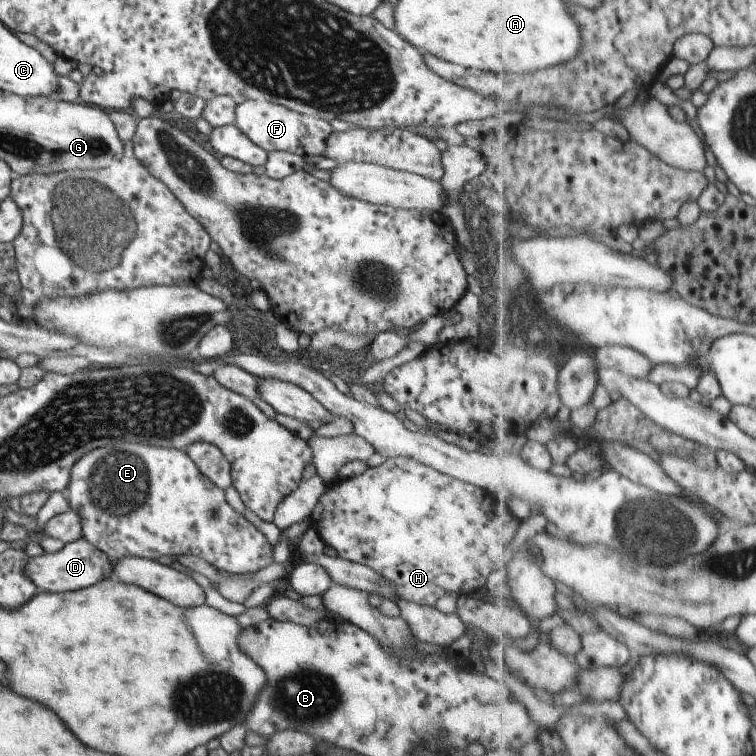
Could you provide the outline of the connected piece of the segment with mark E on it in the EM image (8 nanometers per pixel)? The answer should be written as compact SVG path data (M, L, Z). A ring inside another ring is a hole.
M123 440L117 442L117 444L111 443L111 446L106 445L95 448L79 457L69 468L69 481L66 489L66 502L69 510L75 510L80 519L80 537L96 550L103 552L110 561L114 562L116 559L126 555L152 560L161 558L161 556L175 556L179 558L184 555L192 555L213 566L217 571L220 570L229 573L229 575L253 573L267 567L272 562L273 548L268 544L263 534L253 524L247 522L243 515L238 514L228 506L224 498L224 492L217 489L205 476L202 476L182 450L140 443L131 444L131 442L123 442Z

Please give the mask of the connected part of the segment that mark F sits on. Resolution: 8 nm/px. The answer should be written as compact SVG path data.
M247 99L236 106L233 125L251 143L259 146L266 154L275 150L288 151L299 157L310 155L314 160L321 156L325 142L333 132L327 121L288 110L282 105L268 101Z

